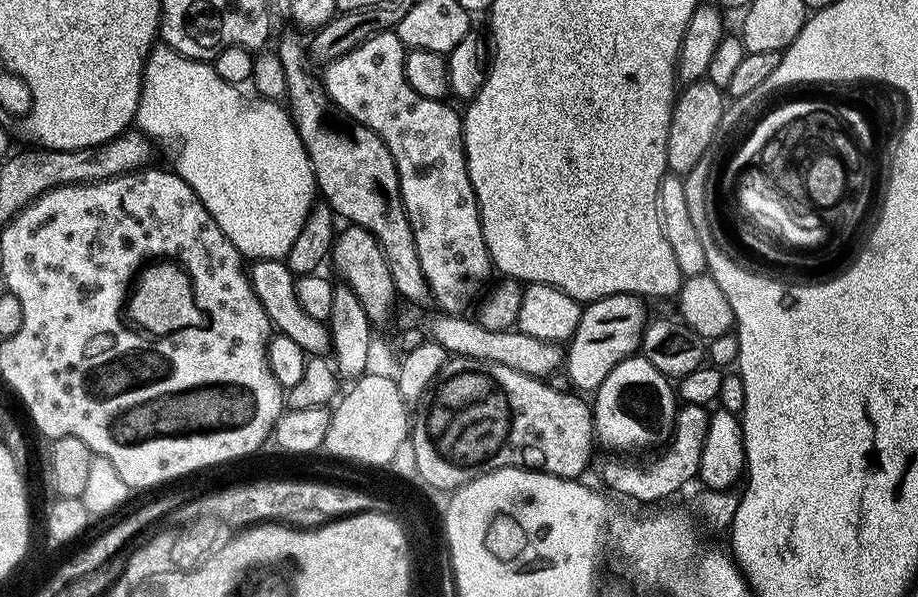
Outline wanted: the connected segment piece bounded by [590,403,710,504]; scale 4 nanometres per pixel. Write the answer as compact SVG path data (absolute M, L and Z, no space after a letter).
M683 403L677 409L675 426L668 445L658 458L642 466L627 462L629 459L620 454L604 454L608 456L598 454L593 457L590 465L591 473L595 474L605 485L602 486L607 491L612 490L624 496L654 502L653 504L665 501L662 499L676 493L682 486L699 475L702 446L705 444L709 415L709 409L705 405Z

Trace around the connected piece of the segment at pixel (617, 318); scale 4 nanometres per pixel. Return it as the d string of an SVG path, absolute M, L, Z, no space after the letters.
M623 292L591 300L581 309L578 327L564 352L564 371L577 391L594 392L618 362L639 351L648 323L645 304L641 297Z

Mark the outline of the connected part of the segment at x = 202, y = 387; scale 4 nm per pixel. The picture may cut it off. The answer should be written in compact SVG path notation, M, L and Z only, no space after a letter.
M210 380L172 390L172 442L228 434L248 428L258 412L258 398L248 384Z

